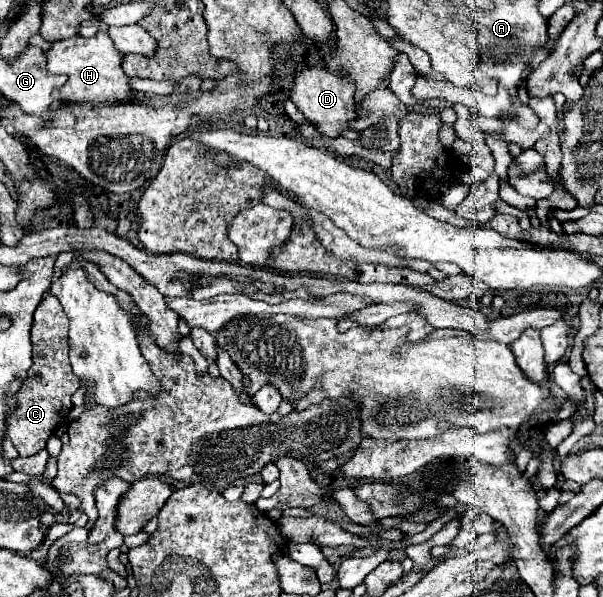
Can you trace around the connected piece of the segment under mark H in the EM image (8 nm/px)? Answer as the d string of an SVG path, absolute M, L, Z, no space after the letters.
M101 23L95 37L67 37L63 41L53 41L51 49L45 51L47 71L55 75L67 75L67 83L55 89L55 101L59 103L89 103L89 105L115 105L133 99L127 75L121 69L119 51L113 47L107 35L107 25Z

